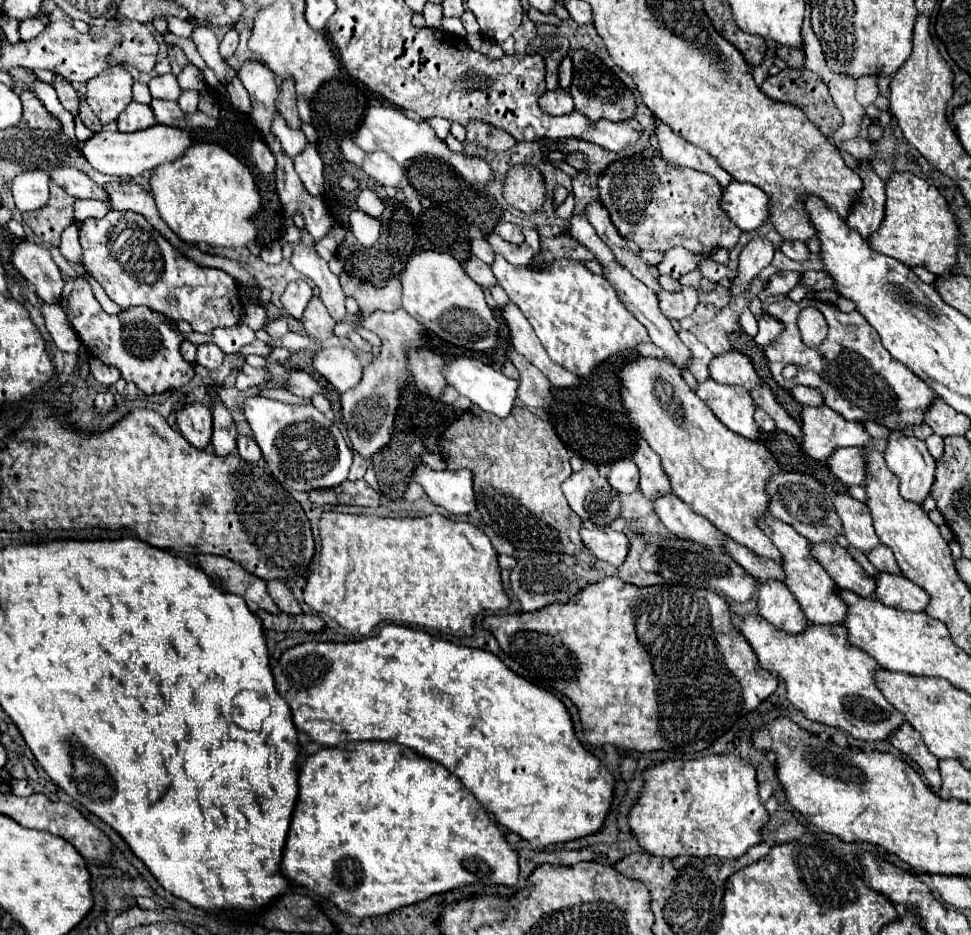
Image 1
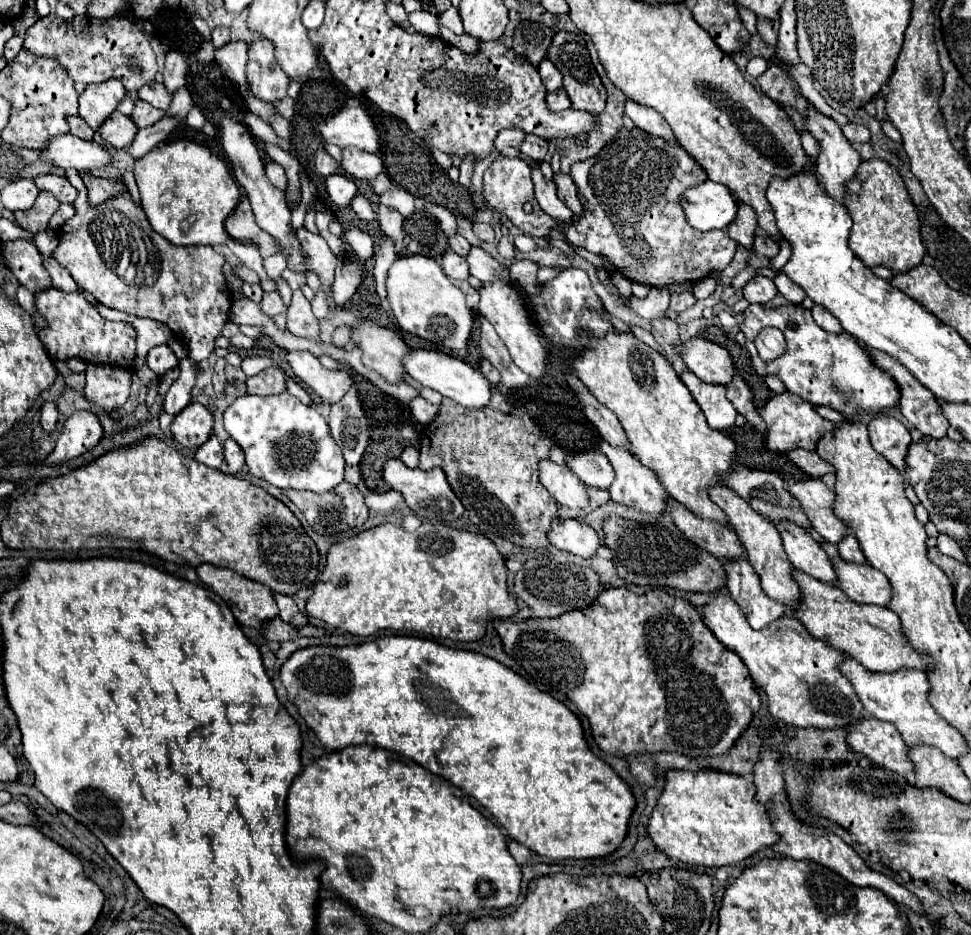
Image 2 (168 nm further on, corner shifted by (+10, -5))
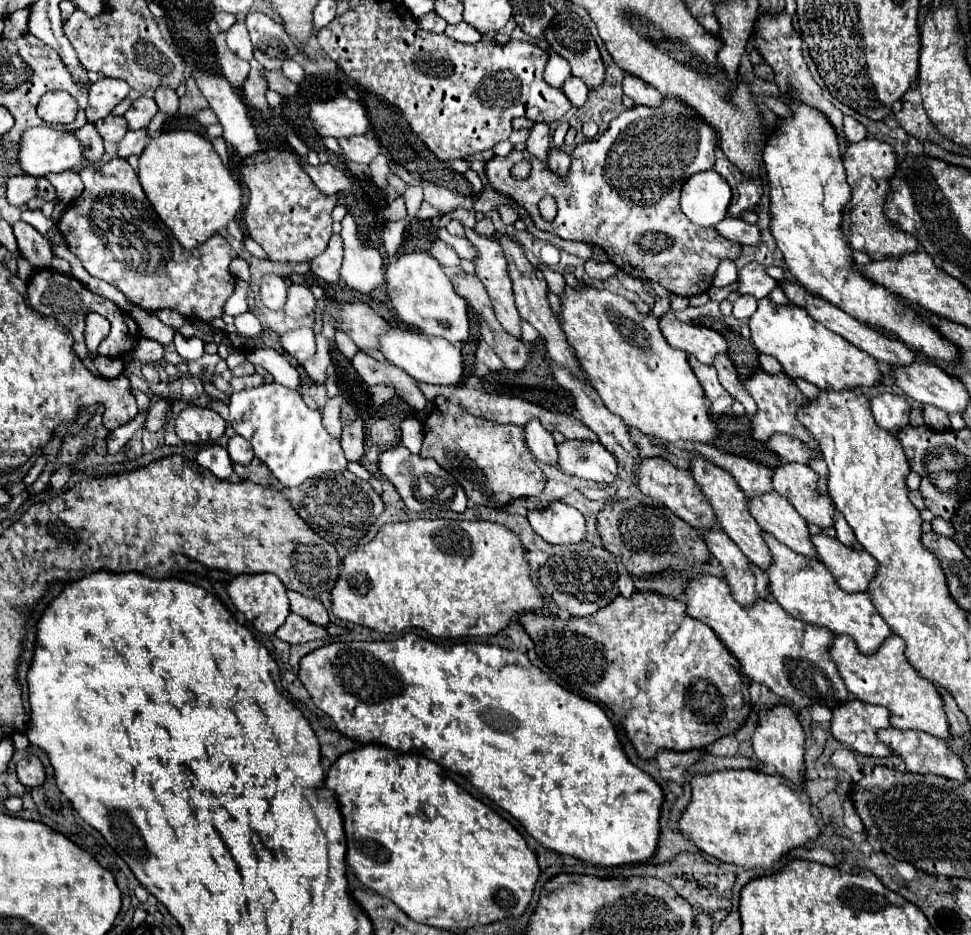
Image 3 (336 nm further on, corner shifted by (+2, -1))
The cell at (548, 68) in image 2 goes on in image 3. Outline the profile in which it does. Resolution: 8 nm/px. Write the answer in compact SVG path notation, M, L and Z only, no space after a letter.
M551 52L549 56L549 62L545 66L545 72L543 72L543 80L553 86L553 88L561 88L561 84L571 76L571 66L569 62L565 62L565 58L557 56L555 52Z

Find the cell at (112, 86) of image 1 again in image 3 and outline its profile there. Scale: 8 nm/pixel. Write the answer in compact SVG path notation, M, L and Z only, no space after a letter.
M101 78L89 88L89 106L87 106L87 122L95 122L111 114L111 110L129 96L129 84L125 80Z

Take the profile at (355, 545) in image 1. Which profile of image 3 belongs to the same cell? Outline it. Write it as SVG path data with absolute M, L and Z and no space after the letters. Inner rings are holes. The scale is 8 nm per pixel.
M409 520L409 522L399 522L399 524L385 524L380 531L369 544L365 544L357 552L347 554L343 560L341 576L331 592L333 594L333 614L341 620L363 624L367 628L373 628L373 630L379 630L385 634L401 632L405 628L423 628L427 634L437 636L437 638L475 638L475 636L487 638L487 636L495 636L503 628L507 628L515 616L521 616L521 612L525 614L525 612L543 608L543 596L541 596L539 588L533 584L531 574L529 574L529 564L525 560L523 542L513 530L509 530L503 524L487 522L487 520L475 520L475 522L469 522L469 520ZM389 536L395 538L393 546L383 544L383 540L392 540Z

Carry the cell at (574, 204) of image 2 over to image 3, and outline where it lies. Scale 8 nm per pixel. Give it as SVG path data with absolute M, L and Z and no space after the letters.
M555 146L549 148L549 168L557 174L565 174L569 172L569 164L571 164L571 158L565 150L559 150Z

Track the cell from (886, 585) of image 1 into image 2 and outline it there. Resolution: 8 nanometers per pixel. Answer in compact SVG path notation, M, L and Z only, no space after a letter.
M833 558L841 590L859 604L889 606L893 598L893 588L883 572L869 564L853 564L843 558Z

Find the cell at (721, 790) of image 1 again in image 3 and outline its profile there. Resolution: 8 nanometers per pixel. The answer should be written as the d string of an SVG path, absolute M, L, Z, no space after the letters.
M725 770L709 776L693 776L691 786L693 786L693 798L679 820L679 830L683 834L689 834L691 842L699 850L721 862L737 864L743 868L773 866L789 850L799 848L819 836L819 826L811 812L809 796L805 800L801 792L795 792L797 788L783 784L781 776L777 774L765 774L755 770Z

